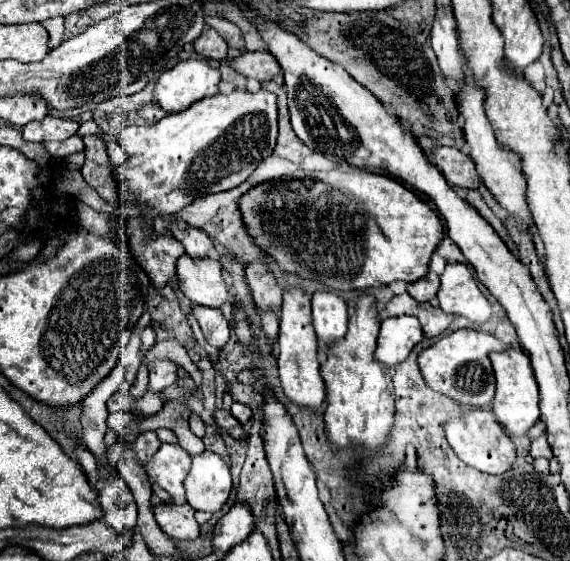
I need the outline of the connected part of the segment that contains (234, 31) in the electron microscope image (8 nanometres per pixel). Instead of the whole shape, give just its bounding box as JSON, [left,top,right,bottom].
[204,16,244,50]

